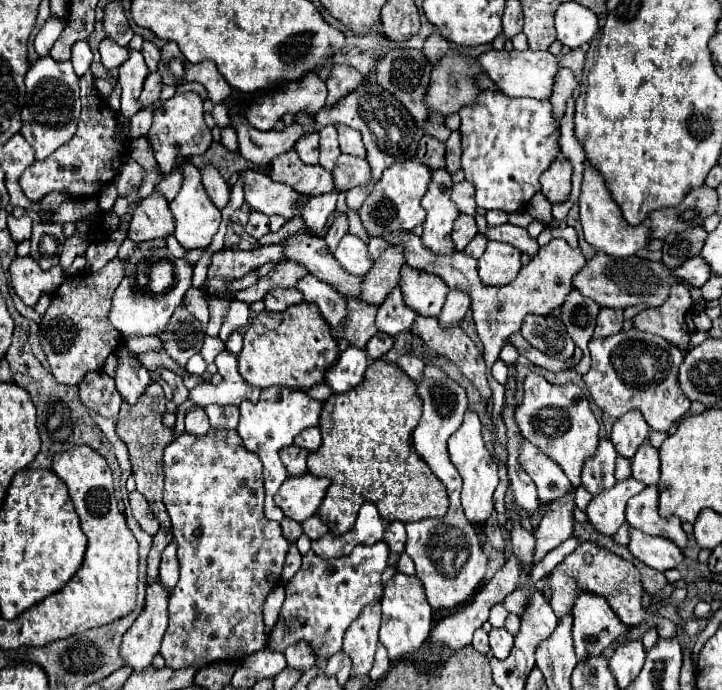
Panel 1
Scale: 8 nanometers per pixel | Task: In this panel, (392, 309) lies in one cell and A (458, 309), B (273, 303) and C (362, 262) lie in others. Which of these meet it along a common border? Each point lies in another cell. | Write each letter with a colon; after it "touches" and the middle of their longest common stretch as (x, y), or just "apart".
A: apart
B: apart
C: apart

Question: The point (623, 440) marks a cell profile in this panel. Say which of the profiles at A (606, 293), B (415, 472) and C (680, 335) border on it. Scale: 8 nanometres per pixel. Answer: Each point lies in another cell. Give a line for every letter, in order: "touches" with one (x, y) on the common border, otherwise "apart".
A: apart
B: apart
C: apart

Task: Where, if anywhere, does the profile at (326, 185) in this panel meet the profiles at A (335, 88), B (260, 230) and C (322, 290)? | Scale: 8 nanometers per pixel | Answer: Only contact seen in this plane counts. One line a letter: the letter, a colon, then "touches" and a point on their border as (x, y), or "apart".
A: apart
B: apart
C: apart

